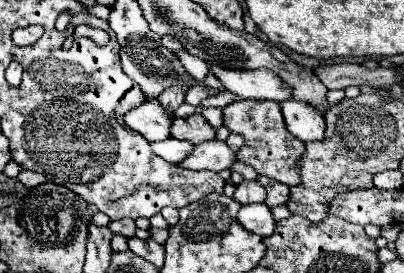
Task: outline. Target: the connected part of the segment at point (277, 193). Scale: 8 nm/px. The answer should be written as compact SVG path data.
M260 175L258 181L262 183L262 187L266 187L266 193L268 193L266 205L268 205L268 207L276 207L276 205L284 205L284 203L286 203L286 195L290 193L290 189L288 189L286 185L274 183L272 179L266 179L264 175Z

